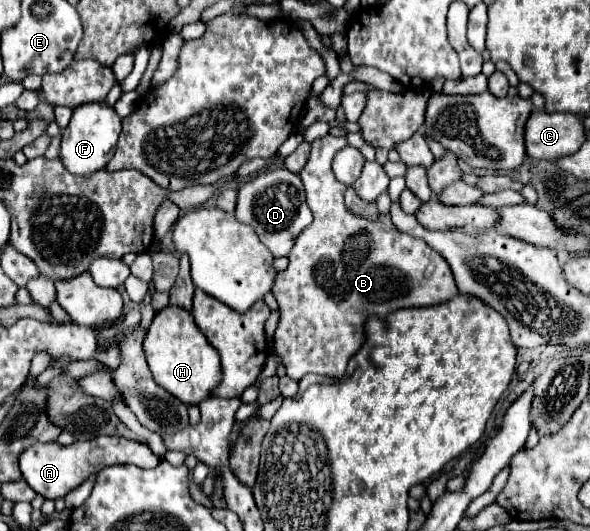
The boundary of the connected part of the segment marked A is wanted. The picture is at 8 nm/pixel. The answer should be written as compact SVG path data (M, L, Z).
M99 437L91 441L77 441L67 447L61 447L57 443L35 443L35 447L25 449L21 455L21 473L23 479L31 489L35 489L45 499L59 499L65 497L69 491L79 487L89 475L97 475L101 469L109 465L137 465L141 469L151 469L159 465L159 457L153 455L153 451L139 441L119 439L119 437Z

